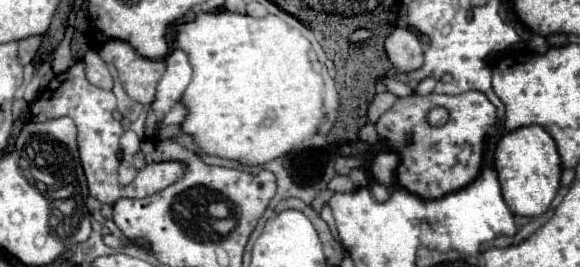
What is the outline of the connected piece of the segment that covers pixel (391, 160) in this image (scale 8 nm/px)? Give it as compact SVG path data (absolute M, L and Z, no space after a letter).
M379 152L373 158L373 176L379 182L383 182L385 186L393 186L397 164L399 164L397 154L393 154L393 152Z

